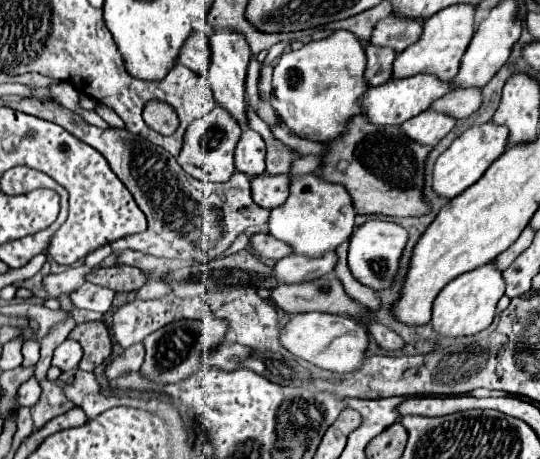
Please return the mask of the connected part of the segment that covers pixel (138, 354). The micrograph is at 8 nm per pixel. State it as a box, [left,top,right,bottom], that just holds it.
[106,343,144,379]

